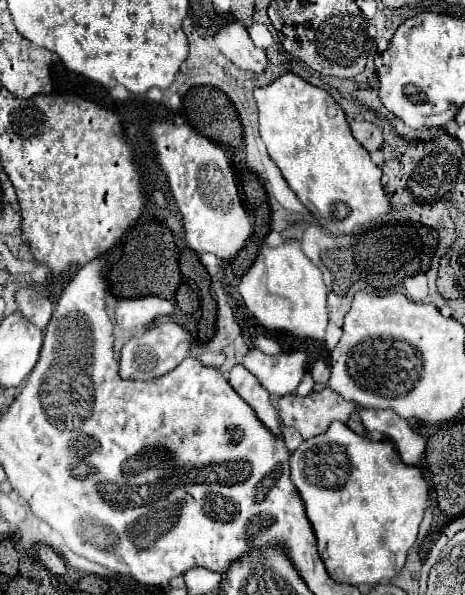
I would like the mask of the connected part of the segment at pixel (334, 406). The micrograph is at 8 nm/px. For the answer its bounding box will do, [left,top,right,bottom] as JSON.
[276,387,354,439]

